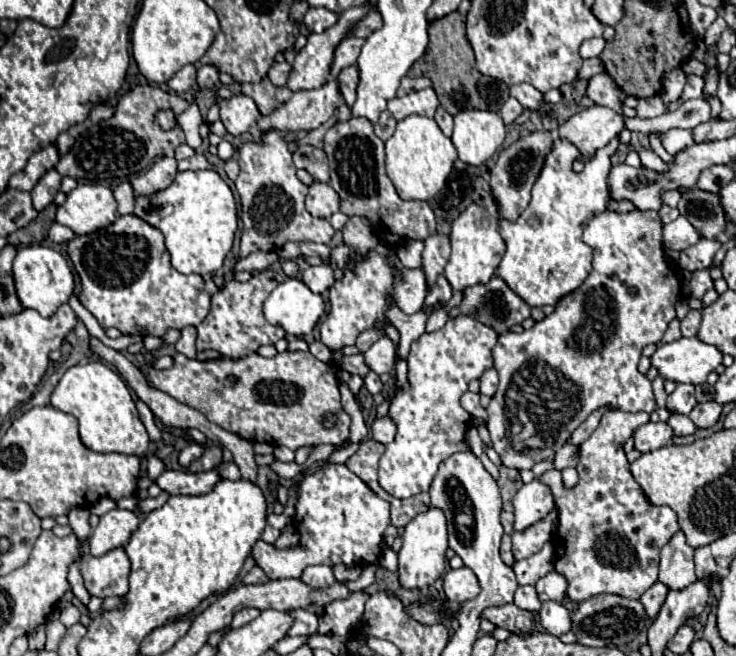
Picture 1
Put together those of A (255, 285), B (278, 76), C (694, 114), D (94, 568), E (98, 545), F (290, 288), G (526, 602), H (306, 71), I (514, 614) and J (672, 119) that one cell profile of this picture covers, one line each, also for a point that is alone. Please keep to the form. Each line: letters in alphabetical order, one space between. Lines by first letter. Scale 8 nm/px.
A
B
C J
D
E
F
G
H
I

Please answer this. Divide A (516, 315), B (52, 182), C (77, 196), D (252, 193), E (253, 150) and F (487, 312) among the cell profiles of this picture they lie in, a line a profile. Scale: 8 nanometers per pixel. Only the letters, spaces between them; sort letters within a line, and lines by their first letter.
A F
B
C
D E

